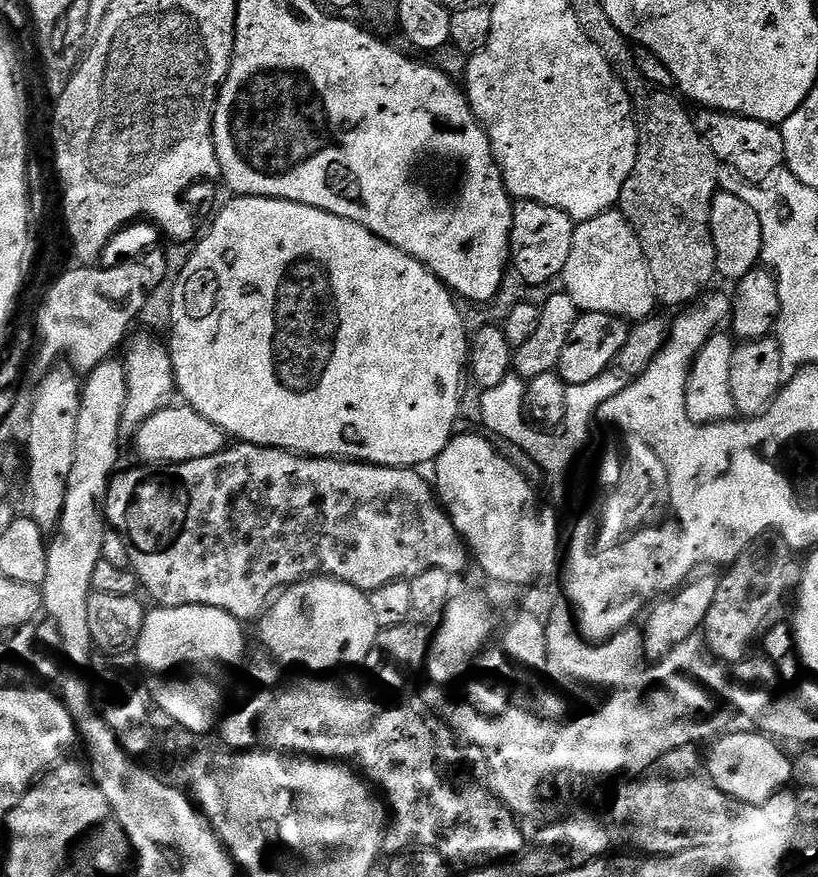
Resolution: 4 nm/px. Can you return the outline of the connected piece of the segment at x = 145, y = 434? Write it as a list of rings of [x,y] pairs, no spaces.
[[[176,403],[159,408],[157,412],[150,414],[150,418],[143,420],[134,429],[136,452],[144,459],[141,461],[145,465],[159,466],[190,462],[194,458],[206,458],[224,451],[226,433],[218,426],[214,426],[214,422],[210,422],[210,418],[204,418],[202,414],[198,414],[198,410],[194,410],[189,404]]]

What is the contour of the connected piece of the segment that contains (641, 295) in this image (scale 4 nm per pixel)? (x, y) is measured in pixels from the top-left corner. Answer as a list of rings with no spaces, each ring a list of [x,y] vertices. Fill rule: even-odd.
[[[619,210],[581,221],[575,230],[562,277],[563,291],[580,312],[597,312],[639,322],[657,311],[654,282],[632,224]]]

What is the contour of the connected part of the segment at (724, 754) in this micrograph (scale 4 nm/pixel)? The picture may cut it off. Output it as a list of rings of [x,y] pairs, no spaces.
[[[759,730],[751,731],[732,733],[729,731],[721,735],[708,752],[706,776],[714,786],[718,786],[718,790],[722,790],[730,798],[762,806],[766,798],[770,798],[770,794],[787,788],[793,783],[794,760],[791,755],[788,757],[780,749],[783,747],[773,737]]]

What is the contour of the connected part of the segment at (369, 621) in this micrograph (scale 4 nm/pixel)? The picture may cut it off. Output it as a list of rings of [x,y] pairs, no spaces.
[[[313,576],[311,578],[303,579],[303,587],[297,588],[295,584],[283,589],[269,603],[268,607],[264,609],[262,615],[259,617],[258,625],[260,624],[260,640],[265,644],[267,651],[271,654],[272,658],[278,661],[281,665],[289,666],[288,664],[297,664],[297,669],[307,670],[312,674],[332,674],[335,668],[348,668],[351,664],[356,666],[363,665],[366,654],[370,654],[370,646],[374,646],[374,638],[378,638],[380,627],[374,618],[374,610],[370,610],[370,602],[368,601],[368,593],[360,588],[347,584],[342,580],[333,579],[330,576]]]

